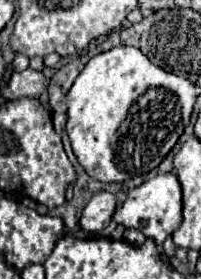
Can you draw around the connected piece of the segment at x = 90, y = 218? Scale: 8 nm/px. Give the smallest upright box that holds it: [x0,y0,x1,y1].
[80,191,116,233]

